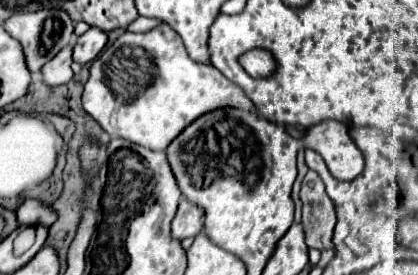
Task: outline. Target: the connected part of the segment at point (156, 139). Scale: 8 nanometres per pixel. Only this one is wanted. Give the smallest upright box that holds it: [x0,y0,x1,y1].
[82,23,258,151]

